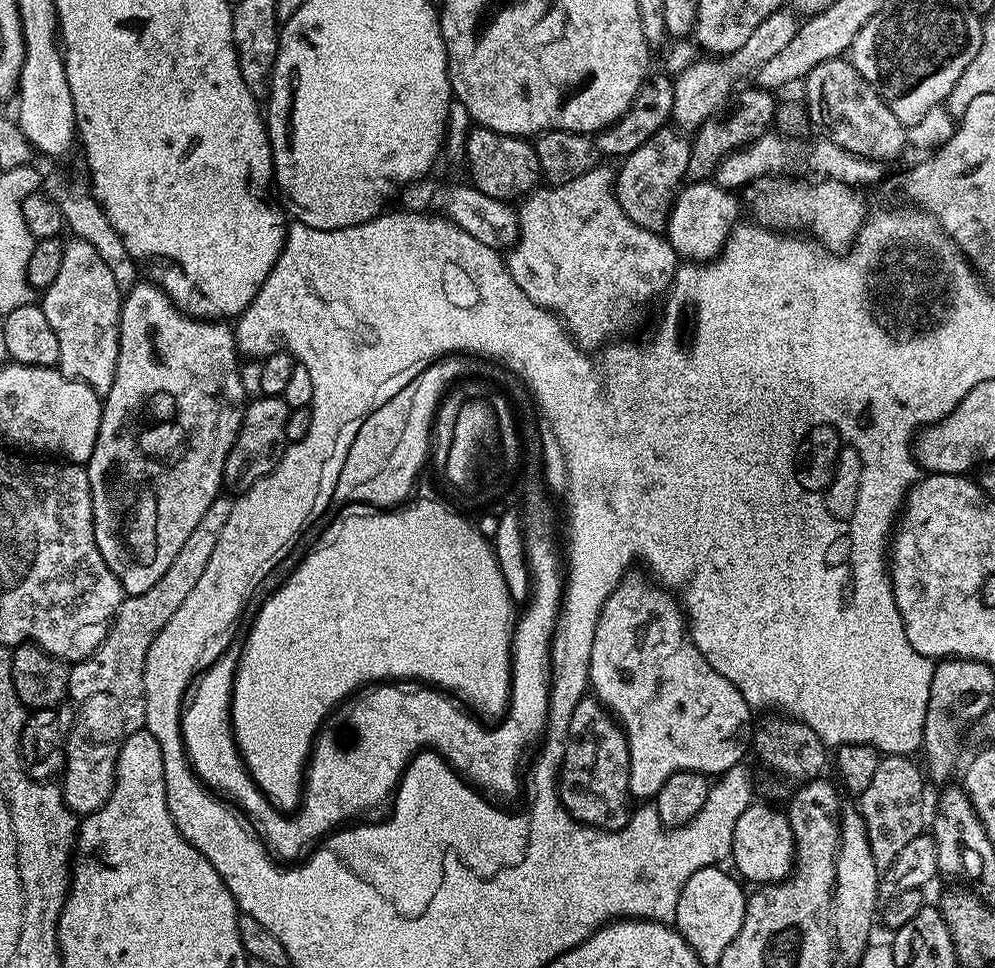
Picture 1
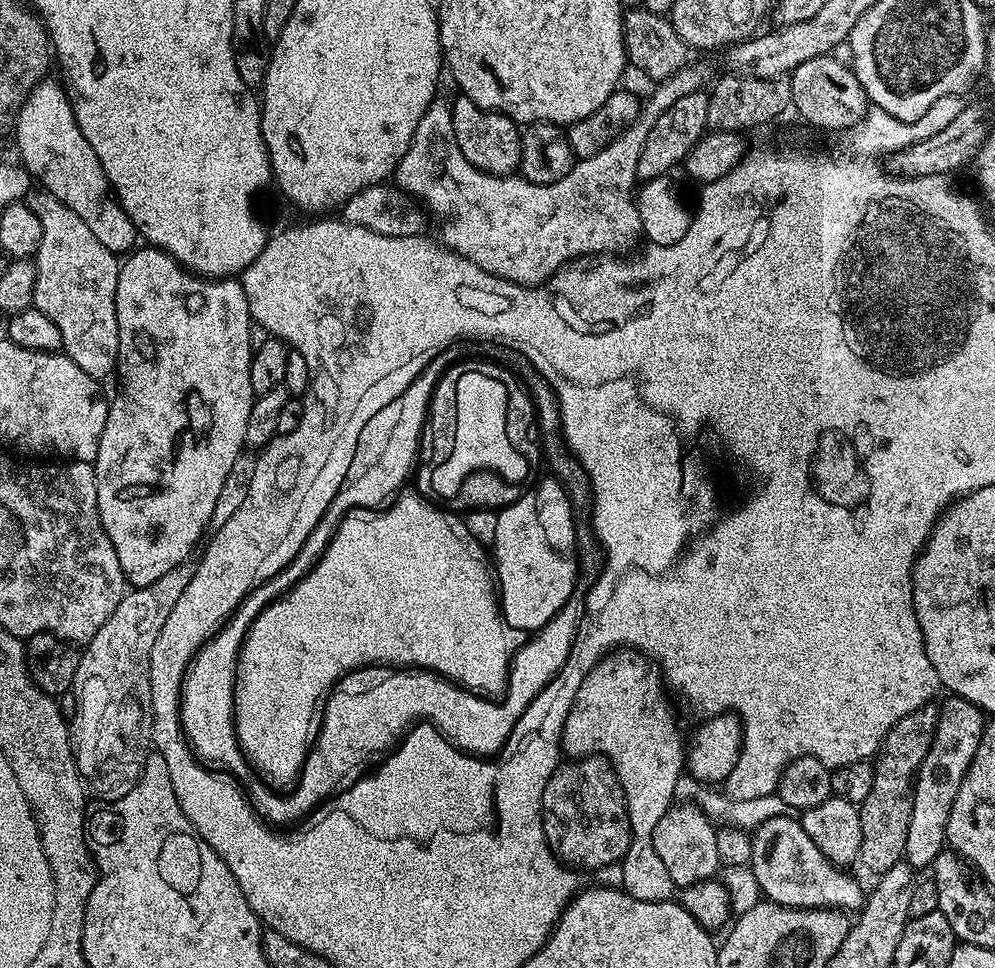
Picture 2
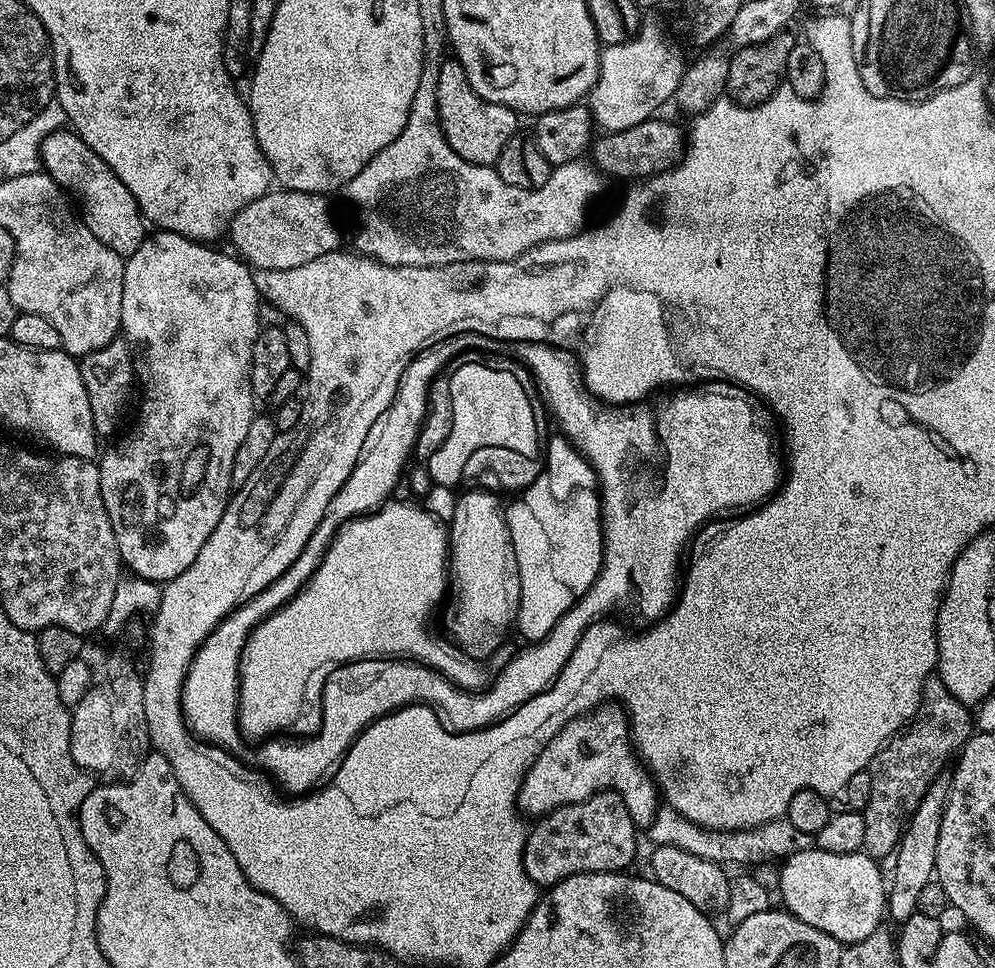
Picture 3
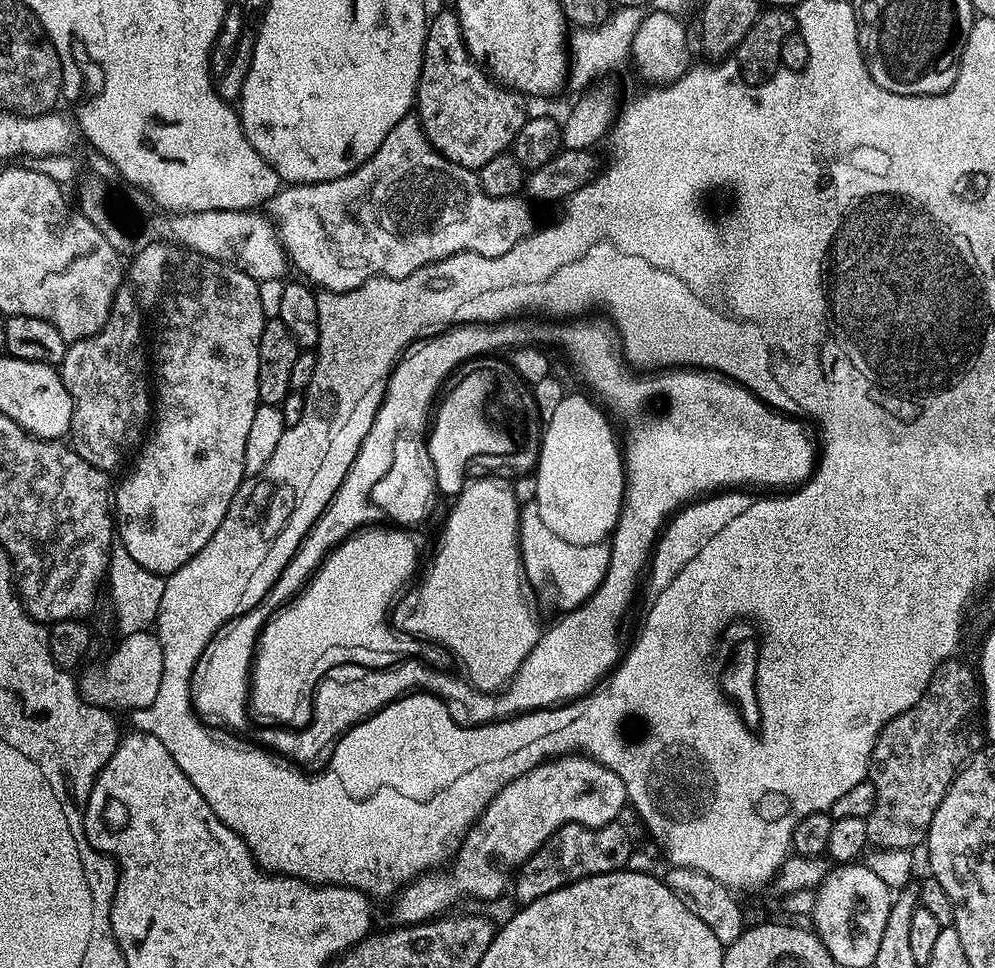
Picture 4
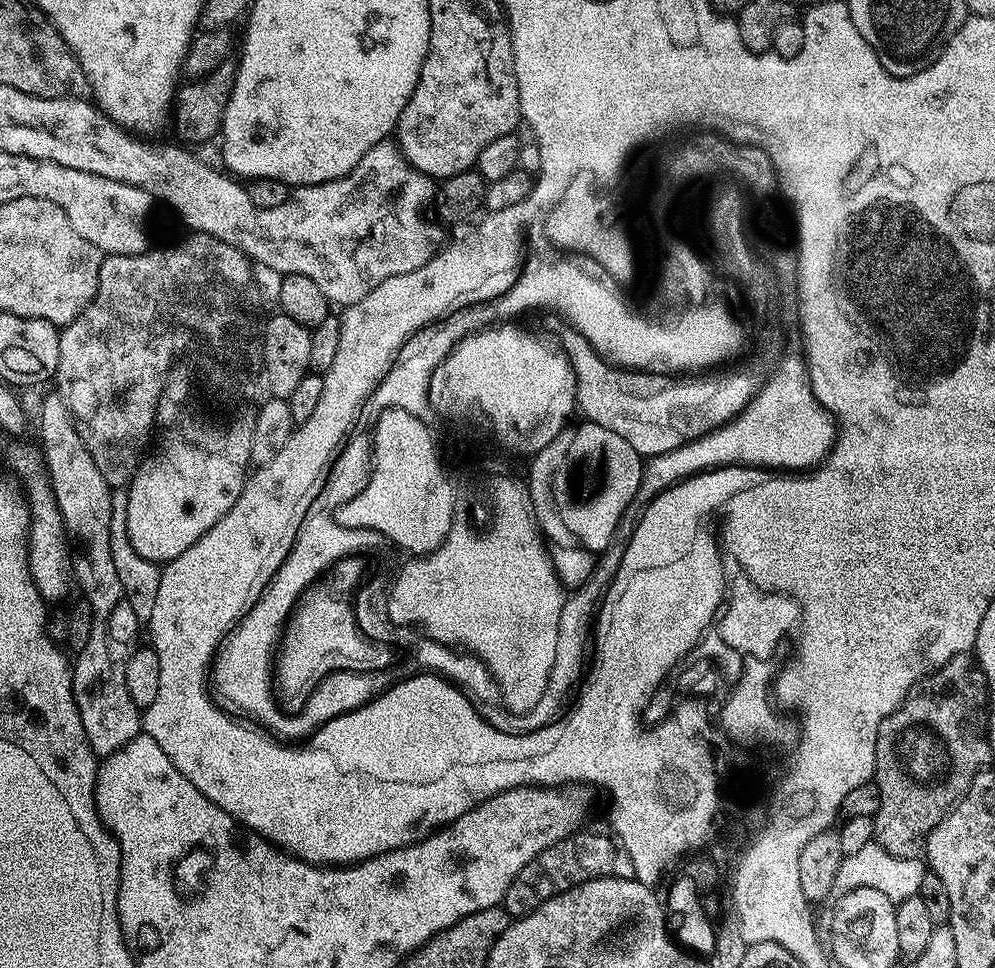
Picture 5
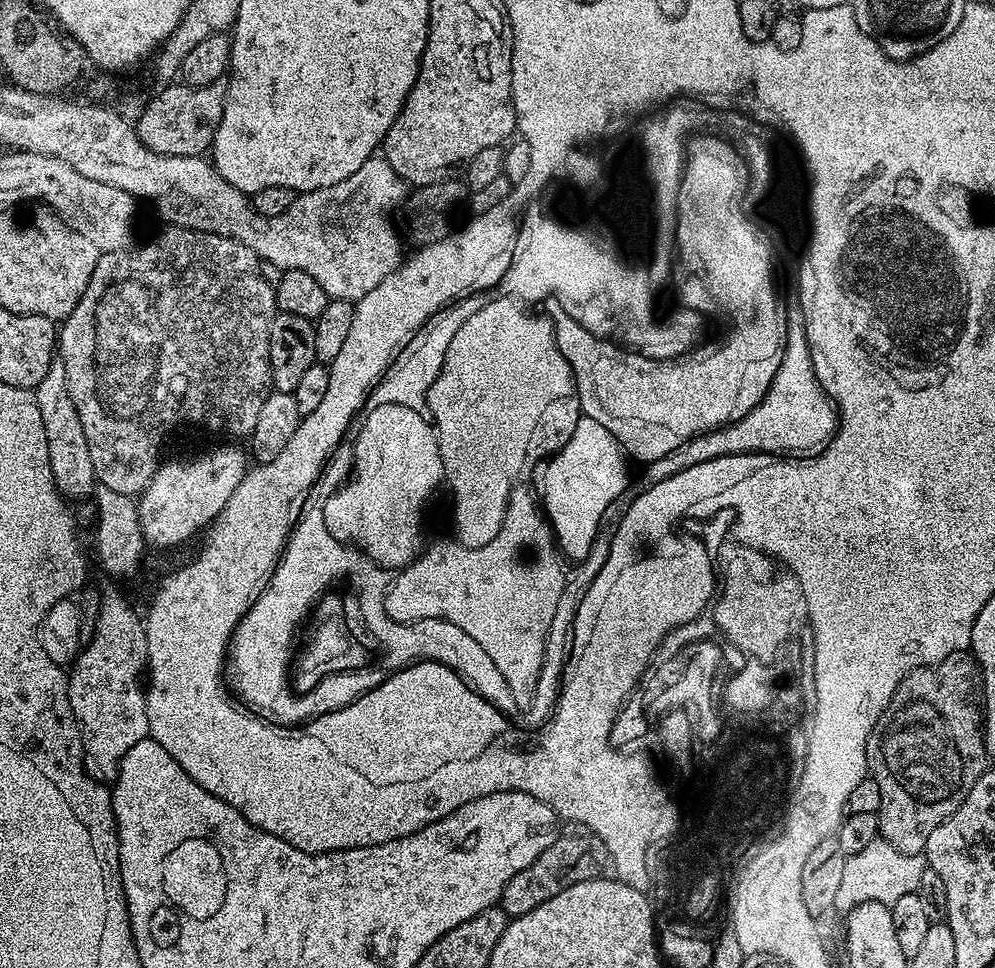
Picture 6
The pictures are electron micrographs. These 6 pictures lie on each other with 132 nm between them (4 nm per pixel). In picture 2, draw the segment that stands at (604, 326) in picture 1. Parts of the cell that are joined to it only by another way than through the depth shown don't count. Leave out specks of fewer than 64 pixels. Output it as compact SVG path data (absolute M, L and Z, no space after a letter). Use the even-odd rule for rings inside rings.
M684 64L682 70L670 74L670 78L659 81L653 87L656 89L649 94L648 100L646 96L638 118L630 126L622 129L606 147L598 150L598 154L585 160L577 159L576 165L570 170L570 174L566 174L566 178L558 178L558 182L549 184L535 184L519 174L495 176L466 162L454 138L454 122L449 101L437 98L430 102L426 114L418 118L418 130L414 130L414 138L394 173L395 187L408 193L413 200L426 206L431 215L433 212L441 220L438 240L449 252L465 256L467 260L474 262L474 266L515 284L542 284L559 268L581 258L631 253L635 249L632 247L642 240L642 222L638 218L634 189L638 184L638 157L642 154L642 146L646 146L646 137L650 130L654 130L654 122L658 122L664 111L670 110L670 106L674 106L678 98L686 98L686 94L701 91L705 87L704 80L711 81L711 76L711 70L700 64Z

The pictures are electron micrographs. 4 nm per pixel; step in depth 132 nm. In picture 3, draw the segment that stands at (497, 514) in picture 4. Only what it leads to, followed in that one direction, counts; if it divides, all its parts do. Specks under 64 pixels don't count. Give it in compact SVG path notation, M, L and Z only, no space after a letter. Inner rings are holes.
M468 490L456 504L450 524L450 595L447 597L448 609L443 617L452 632L460 640L463 655L476 660L492 656L500 648L500 643L513 631L516 623L516 611L520 601L520 583L518 582L518 558L514 558L512 535L508 529L508 517L505 509L500 508L499 495L488 490Z

